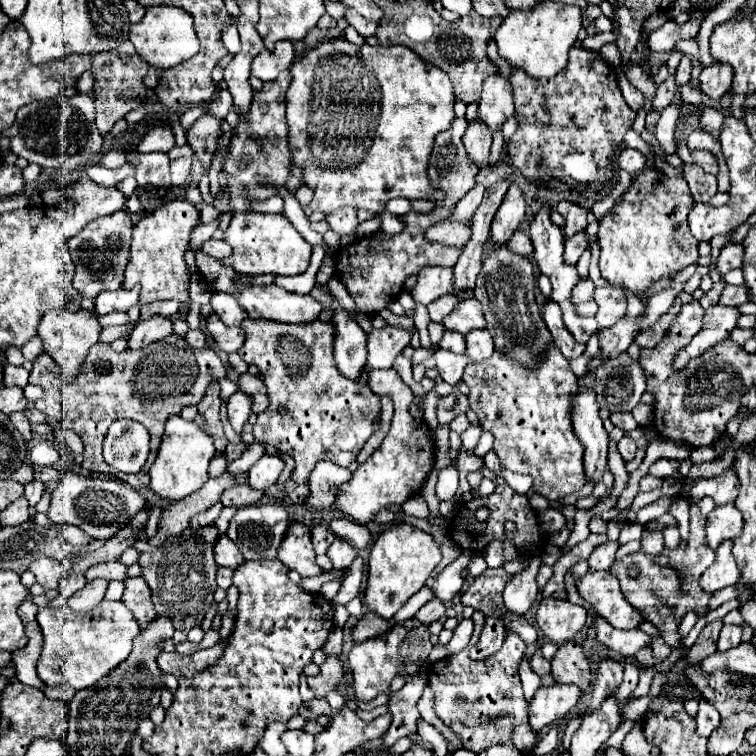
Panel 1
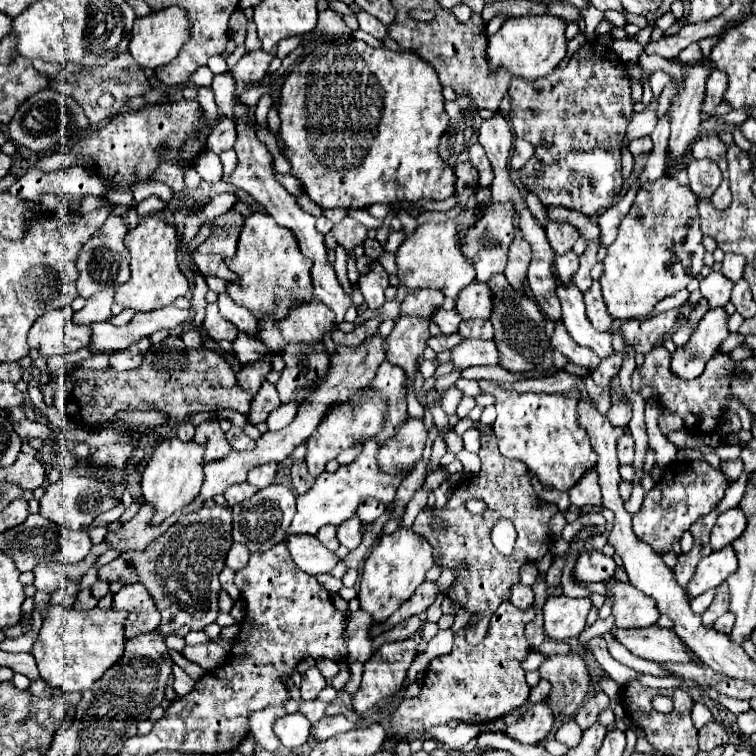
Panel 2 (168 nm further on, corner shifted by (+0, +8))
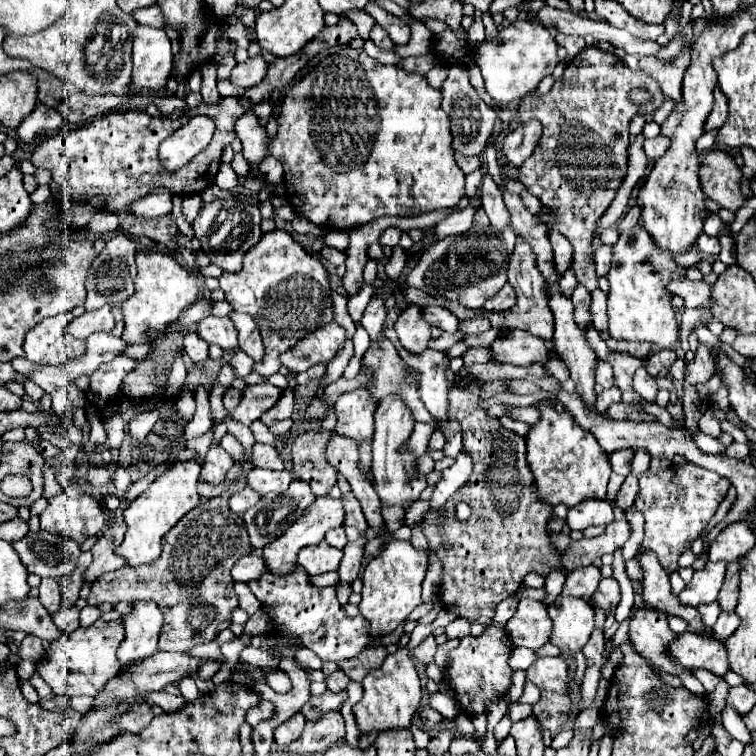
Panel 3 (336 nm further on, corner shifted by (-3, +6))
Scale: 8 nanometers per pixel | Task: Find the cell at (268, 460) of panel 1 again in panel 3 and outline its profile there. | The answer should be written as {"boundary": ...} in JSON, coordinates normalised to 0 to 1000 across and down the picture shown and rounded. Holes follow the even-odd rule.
{"boundary":[[[335,619],[327,627],[327,643],[332,643],[343,653],[374,651],[385,640],[385,624],[380,622],[356,622],[356,619]]]}

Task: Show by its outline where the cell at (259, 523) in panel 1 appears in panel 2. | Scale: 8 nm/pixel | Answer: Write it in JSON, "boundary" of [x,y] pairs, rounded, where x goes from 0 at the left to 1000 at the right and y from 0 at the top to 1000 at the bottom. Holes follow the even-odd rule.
{"boundary":[[[357,640],[354,646],[341,648],[323,667],[310,669],[307,680],[310,680],[310,701],[307,701],[310,714],[328,722],[331,730],[349,730],[376,714],[376,704],[392,680],[392,656],[376,640]]]}

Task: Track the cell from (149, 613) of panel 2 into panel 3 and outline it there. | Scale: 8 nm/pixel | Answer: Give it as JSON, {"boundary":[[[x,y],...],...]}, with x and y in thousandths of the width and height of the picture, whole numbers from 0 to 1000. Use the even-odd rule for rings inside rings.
{"boundary":[[[181,794],[173,799],[173,810],[160,817],[165,831],[165,847],[155,865],[163,881],[179,870],[192,870],[208,860],[208,844],[216,831],[216,815],[205,796]]]}

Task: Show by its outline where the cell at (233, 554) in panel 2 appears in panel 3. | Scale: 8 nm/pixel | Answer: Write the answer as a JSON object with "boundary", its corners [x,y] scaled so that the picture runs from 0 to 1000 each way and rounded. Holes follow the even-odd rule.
{"boundary":[[[327,733],[311,743],[311,749],[306,751],[306,762],[313,770],[329,770],[329,767],[343,765],[348,759],[348,754],[351,754],[348,738],[340,733]]]}

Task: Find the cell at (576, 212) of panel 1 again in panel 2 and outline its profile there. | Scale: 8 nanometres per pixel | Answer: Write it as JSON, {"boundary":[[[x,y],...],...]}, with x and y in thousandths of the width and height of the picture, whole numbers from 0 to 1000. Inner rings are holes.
{"boundary":[[[725,294],[722,296],[722,310],[725,310],[728,325],[733,328],[733,333],[738,339],[754,333],[759,320],[767,315],[767,307],[759,299],[754,299],[754,296],[735,296],[735,294]]]}

